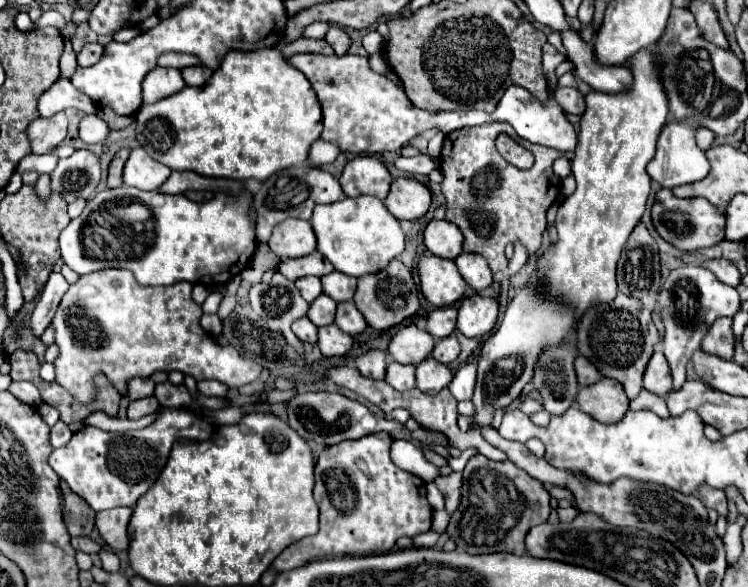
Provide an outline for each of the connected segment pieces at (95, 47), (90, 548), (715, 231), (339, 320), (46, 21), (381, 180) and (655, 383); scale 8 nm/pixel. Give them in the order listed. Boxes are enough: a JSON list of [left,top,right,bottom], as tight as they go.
[[78,42,102,66],[72,536,100,554],[652,188,724,250],[336,300,366,336],[34,10,66,32],[340,156,392,200],[644,350,672,396]]

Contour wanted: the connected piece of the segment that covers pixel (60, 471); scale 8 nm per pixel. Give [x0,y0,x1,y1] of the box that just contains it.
[50,408,214,512]

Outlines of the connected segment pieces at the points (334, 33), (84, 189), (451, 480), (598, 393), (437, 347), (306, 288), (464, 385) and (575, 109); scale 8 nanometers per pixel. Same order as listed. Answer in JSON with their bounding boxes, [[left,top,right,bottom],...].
[[324,26,350,56],[50,150,100,204],[434,472,462,514],[576,378,630,424],[432,336,460,364],[296,276,322,302],[448,364,476,400],[554,88,584,114]]

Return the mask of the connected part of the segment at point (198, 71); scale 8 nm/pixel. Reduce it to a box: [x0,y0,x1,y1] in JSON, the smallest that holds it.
[182,66,212,86]

